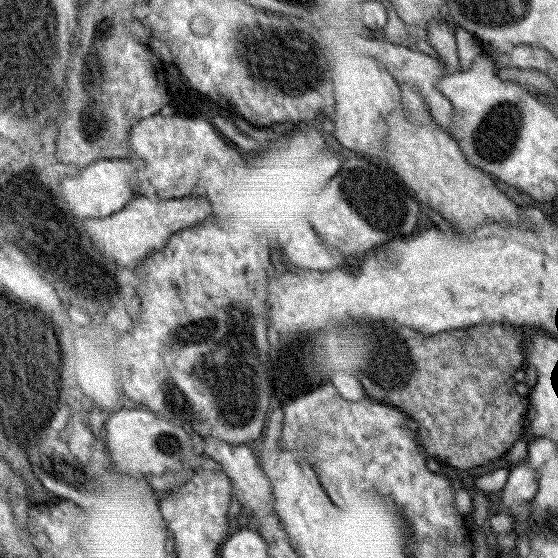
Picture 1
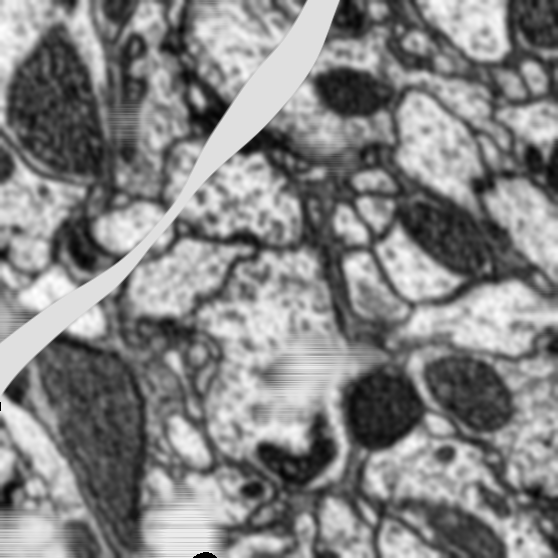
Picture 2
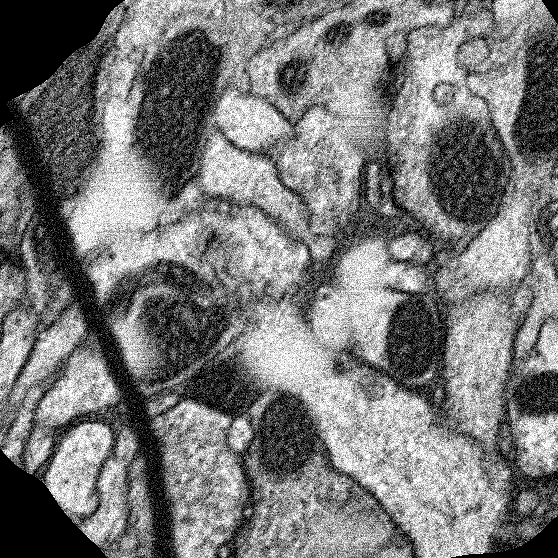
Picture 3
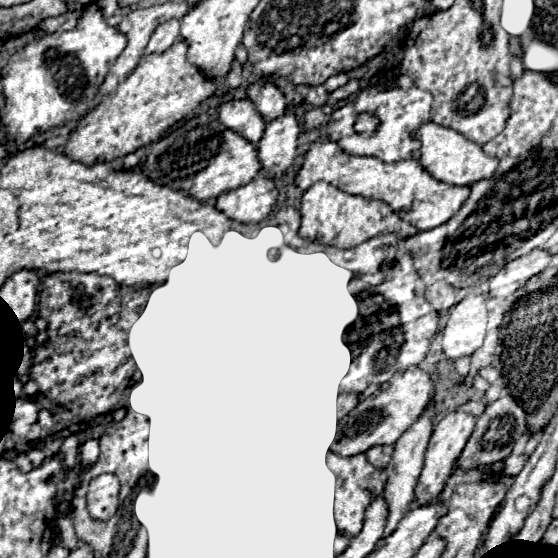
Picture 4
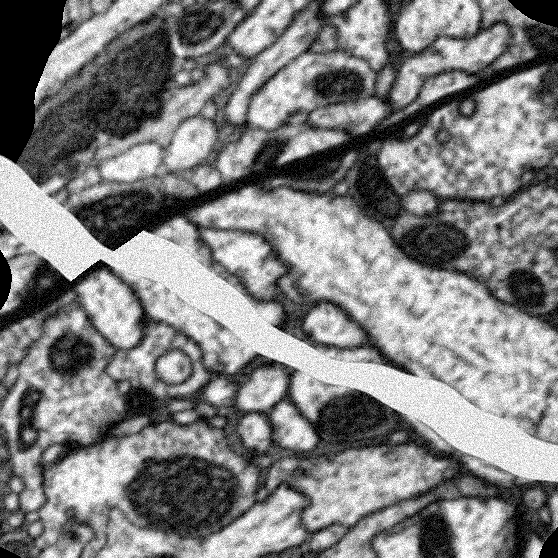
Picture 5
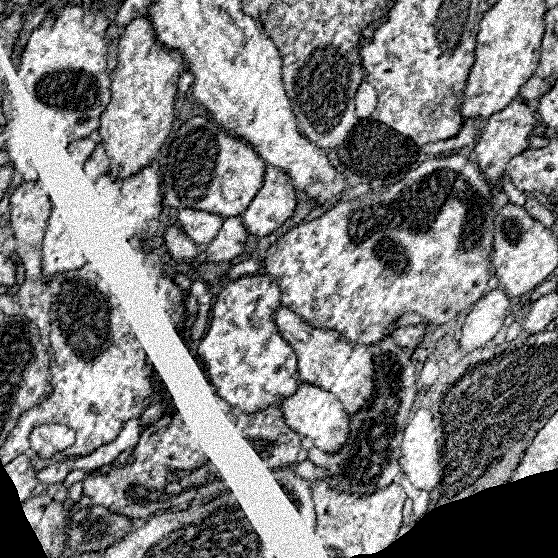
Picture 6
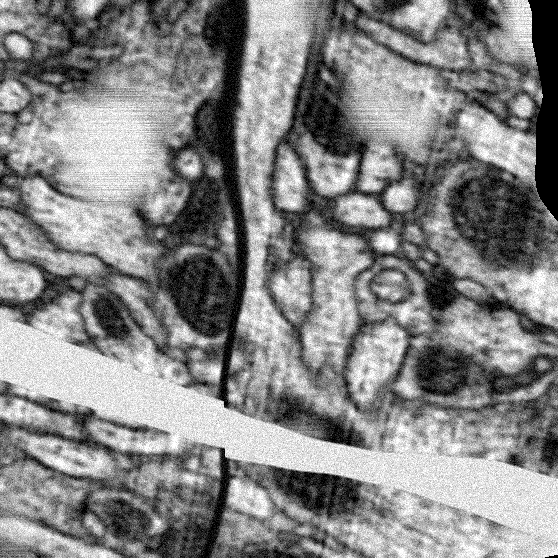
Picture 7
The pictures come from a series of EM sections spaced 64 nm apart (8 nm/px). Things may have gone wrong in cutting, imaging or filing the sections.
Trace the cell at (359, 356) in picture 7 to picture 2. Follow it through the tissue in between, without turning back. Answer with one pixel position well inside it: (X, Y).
(144, 226)

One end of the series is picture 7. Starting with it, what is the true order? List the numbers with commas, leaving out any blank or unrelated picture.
7, 5, 4, 3, 1, 6, 2

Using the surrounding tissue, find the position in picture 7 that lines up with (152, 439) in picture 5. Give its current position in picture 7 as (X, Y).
(468, 266)

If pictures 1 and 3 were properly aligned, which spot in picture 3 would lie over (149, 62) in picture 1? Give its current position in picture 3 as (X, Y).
(379, 77)

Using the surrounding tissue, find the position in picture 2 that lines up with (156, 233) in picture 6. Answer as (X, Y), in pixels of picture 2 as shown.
(387, 161)

